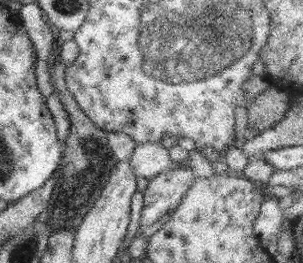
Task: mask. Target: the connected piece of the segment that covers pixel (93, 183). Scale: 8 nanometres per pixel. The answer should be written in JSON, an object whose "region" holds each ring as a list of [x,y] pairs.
{"region":[[[58,58],[54,64],[48,64],[50,82],[54,91],[58,91],[63,108],[70,114],[70,130],[72,134],[67,138],[66,152],[62,155],[62,164],[59,165],[61,176],[57,179],[47,210],[44,214],[46,226],[52,233],[60,230],[75,230],[84,220],[84,216],[92,208],[94,201],[101,196],[104,186],[112,175],[112,168],[116,166],[117,159],[111,152],[107,133],[97,128],[88,116],[84,115],[76,99],[72,97],[65,85],[65,72],[67,65]]]}

